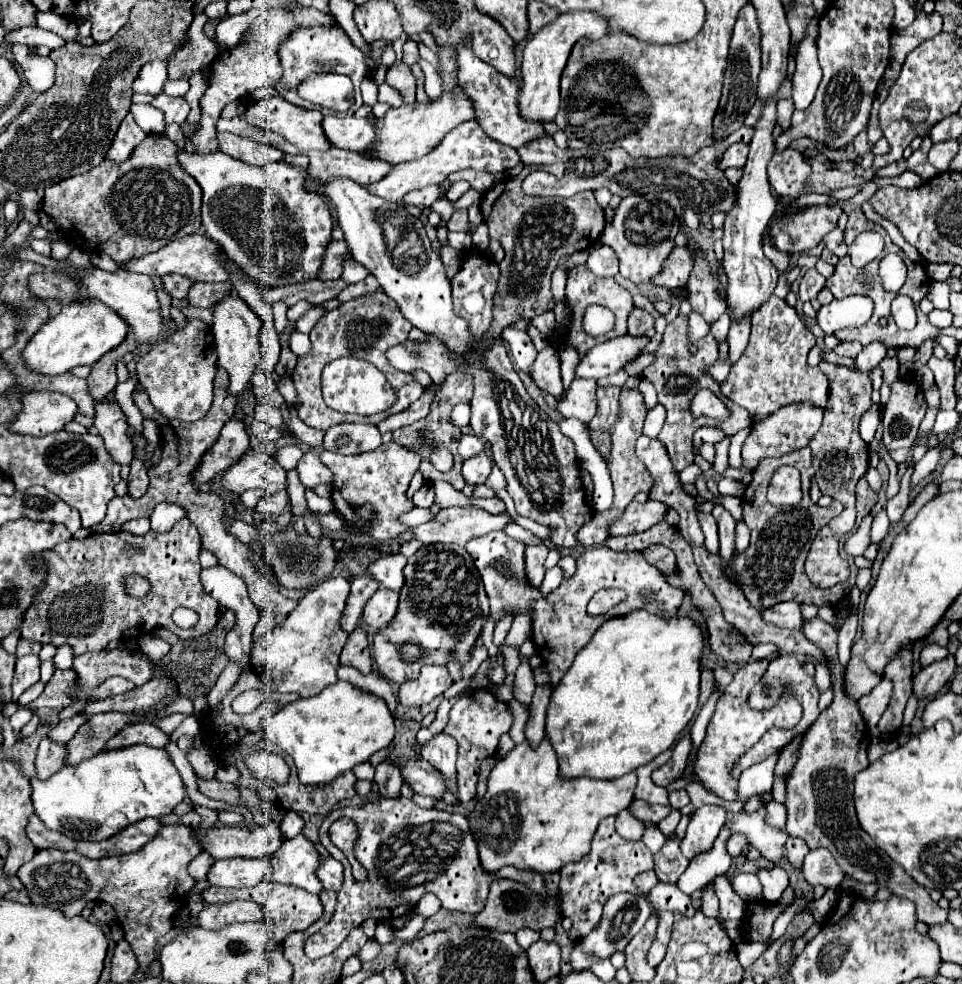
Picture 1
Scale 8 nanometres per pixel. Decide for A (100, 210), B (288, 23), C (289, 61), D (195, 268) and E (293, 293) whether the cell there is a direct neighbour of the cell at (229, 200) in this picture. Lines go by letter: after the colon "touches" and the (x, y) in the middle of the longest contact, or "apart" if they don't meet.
A: touches (196, 183)
B: touches (204, 154)
C: apart
D: touches (211, 239)
E: touches (293, 283)

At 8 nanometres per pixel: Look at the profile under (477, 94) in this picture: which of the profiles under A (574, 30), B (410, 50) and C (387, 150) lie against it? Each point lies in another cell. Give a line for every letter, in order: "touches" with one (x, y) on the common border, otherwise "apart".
A: touches (520, 112)
B: apart
C: touches (468, 99)

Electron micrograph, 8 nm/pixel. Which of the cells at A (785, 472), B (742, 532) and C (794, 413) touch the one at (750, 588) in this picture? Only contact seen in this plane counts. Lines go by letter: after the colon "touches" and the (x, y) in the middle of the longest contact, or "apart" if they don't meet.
A: touches (770, 483)
B: touches (749, 537)
C: touches (778, 457)

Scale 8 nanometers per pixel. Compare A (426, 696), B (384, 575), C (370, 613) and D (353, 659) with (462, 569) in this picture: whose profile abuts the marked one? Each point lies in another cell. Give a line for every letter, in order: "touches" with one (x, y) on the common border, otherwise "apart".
A: touches (420, 668)
B: touches (403, 575)
C: touches (394, 614)
D: touches (372, 658)

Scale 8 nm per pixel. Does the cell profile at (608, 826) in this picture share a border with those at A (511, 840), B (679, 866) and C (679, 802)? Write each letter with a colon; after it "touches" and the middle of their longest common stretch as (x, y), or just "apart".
A: touches (590, 842)
B: touches (652, 861)
C: apart

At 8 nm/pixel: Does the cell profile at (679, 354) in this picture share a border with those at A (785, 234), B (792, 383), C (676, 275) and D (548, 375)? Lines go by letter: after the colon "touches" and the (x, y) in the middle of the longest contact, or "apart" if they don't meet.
A: apart
B: touches (736, 403)
C: apart
D: apart

